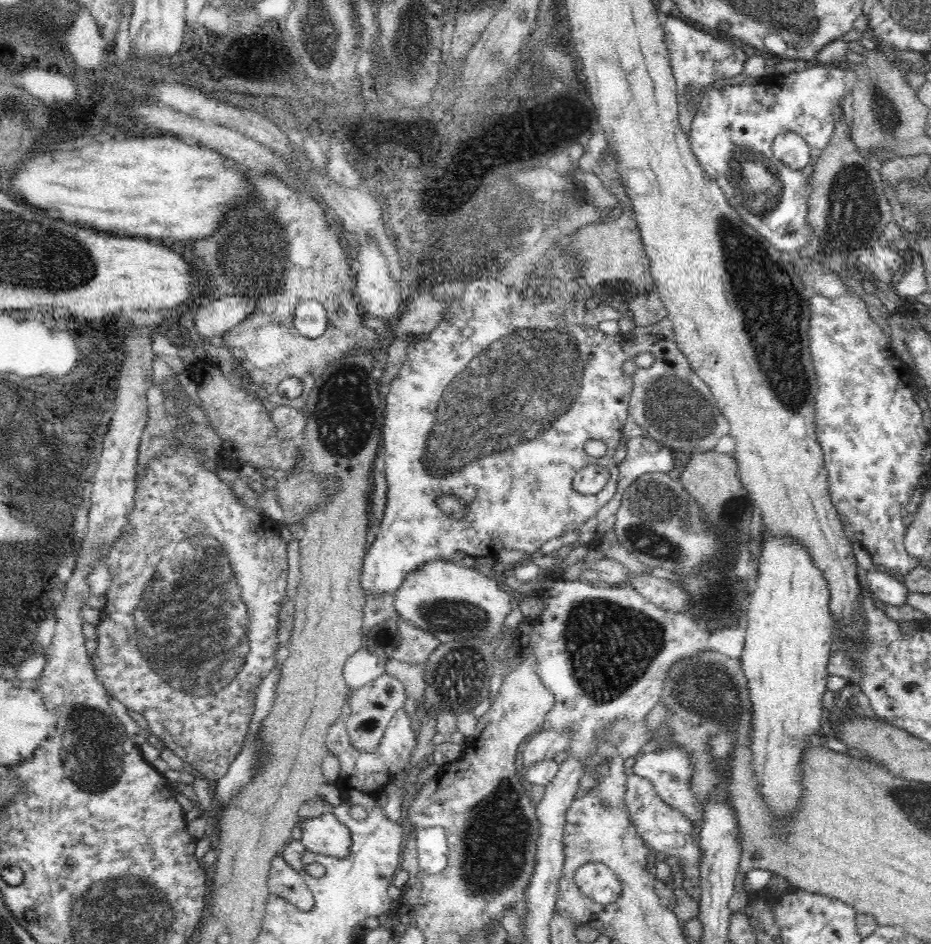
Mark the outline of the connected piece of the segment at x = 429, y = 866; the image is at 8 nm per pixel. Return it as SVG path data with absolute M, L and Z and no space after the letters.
M438 825L418 828L416 836L416 869L425 873L438 874L446 868L448 841L446 831Z

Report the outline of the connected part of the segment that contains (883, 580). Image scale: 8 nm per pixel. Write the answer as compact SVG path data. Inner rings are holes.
M871 568L866 575L869 588L878 600L888 605L908 605L906 595L909 590L901 583L898 578L892 577L888 572Z

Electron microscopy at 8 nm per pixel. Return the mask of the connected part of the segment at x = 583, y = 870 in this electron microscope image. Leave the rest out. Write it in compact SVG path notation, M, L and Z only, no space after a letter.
M588 863L581 866L573 876L578 888L597 903L609 905L622 894L621 882L604 863Z

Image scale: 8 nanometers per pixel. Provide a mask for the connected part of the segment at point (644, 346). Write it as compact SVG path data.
M656 323L636 326L632 332L623 335L621 345L622 350L629 357L642 354L642 352L649 352L655 356L655 361L649 368L638 368L632 376L633 389L628 412L630 418L634 419L644 434L672 450L682 450L682 448L688 448L693 452L715 450L718 442L729 434L728 419L718 408L710 387L691 369L689 360L678 348L672 325Z

